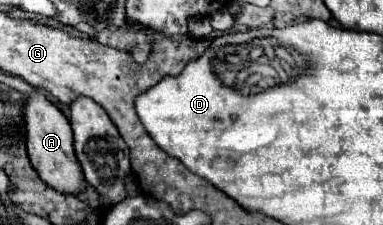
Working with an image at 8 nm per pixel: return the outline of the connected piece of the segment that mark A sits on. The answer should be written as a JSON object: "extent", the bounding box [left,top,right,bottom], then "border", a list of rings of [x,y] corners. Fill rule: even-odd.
{"extent":[25,93,87,195],"border":[[[41,93],[27,97],[25,105],[25,121],[27,121],[27,151],[33,169],[39,177],[55,191],[67,195],[79,195],[85,191],[87,181],[83,177],[83,169],[75,157],[73,149],[73,131],[67,117]]]}

